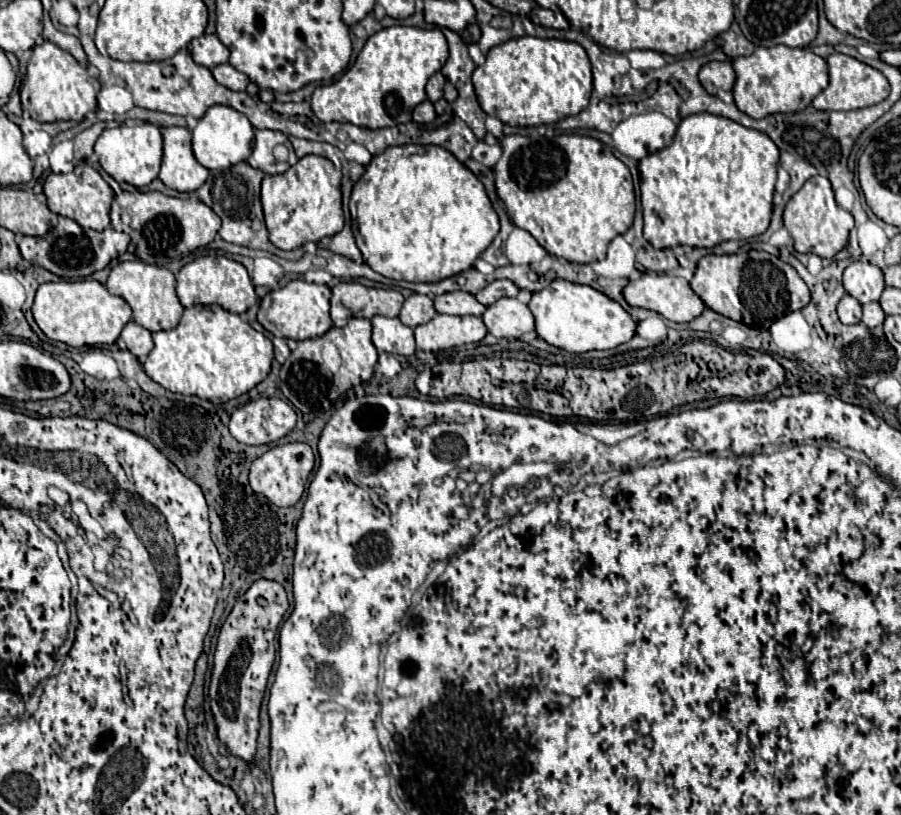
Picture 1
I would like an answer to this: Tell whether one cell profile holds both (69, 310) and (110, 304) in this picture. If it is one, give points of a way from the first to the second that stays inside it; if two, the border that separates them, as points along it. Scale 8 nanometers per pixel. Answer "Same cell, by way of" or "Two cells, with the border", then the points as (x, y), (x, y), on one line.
Same cell, by way of (89, 304)

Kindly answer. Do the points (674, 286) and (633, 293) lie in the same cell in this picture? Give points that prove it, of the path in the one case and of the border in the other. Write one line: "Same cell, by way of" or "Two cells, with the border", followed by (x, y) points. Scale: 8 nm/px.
Same cell, by way of (653, 284)

